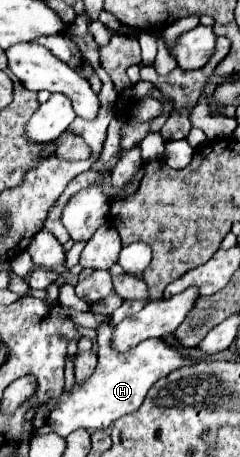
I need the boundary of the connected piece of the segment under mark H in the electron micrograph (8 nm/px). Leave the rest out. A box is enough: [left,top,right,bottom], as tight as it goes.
[34,322,194,438]

